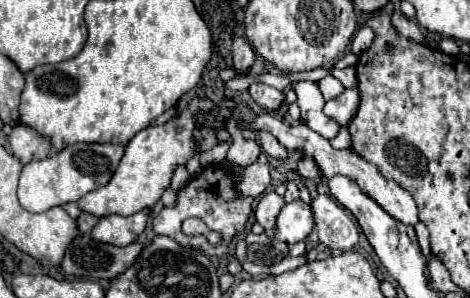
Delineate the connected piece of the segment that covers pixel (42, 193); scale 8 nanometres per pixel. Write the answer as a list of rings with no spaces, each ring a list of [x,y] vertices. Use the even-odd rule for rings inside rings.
[[[75,143],[45,159],[25,163],[17,187],[21,207],[31,213],[41,213],[47,211],[49,207],[67,201],[77,201],[81,195],[105,185],[111,179],[113,171],[117,169],[117,163],[121,161],[123,149],[125,149],[123,145],[115,143]]]

